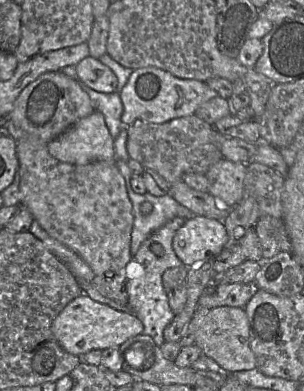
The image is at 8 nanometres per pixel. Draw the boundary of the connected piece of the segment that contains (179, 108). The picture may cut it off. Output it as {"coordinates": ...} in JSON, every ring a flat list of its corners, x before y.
{"coordinates":[[154,66,133,70,119,94,123,103,122,122,126,126,136,121,164,123,190,116,202,103,219,95,204,81,179,78]]}

